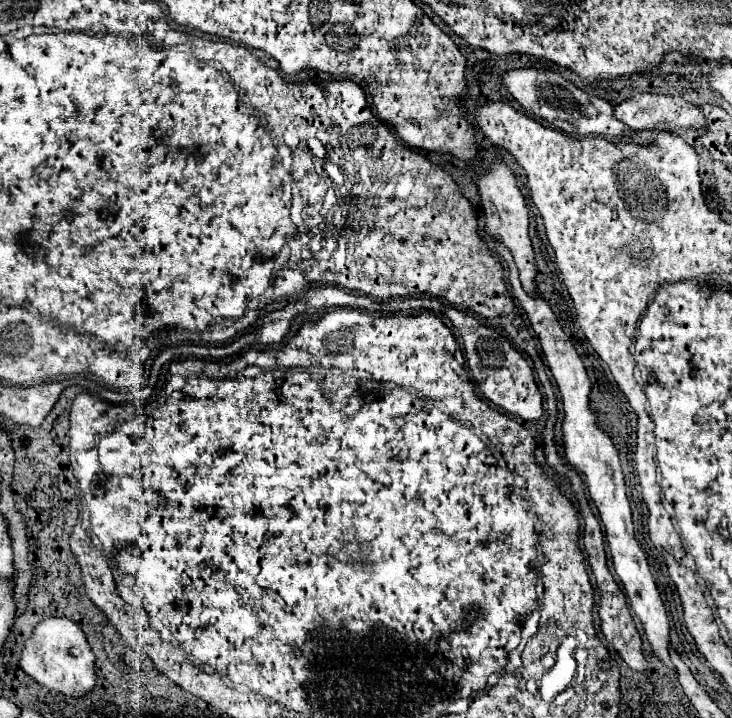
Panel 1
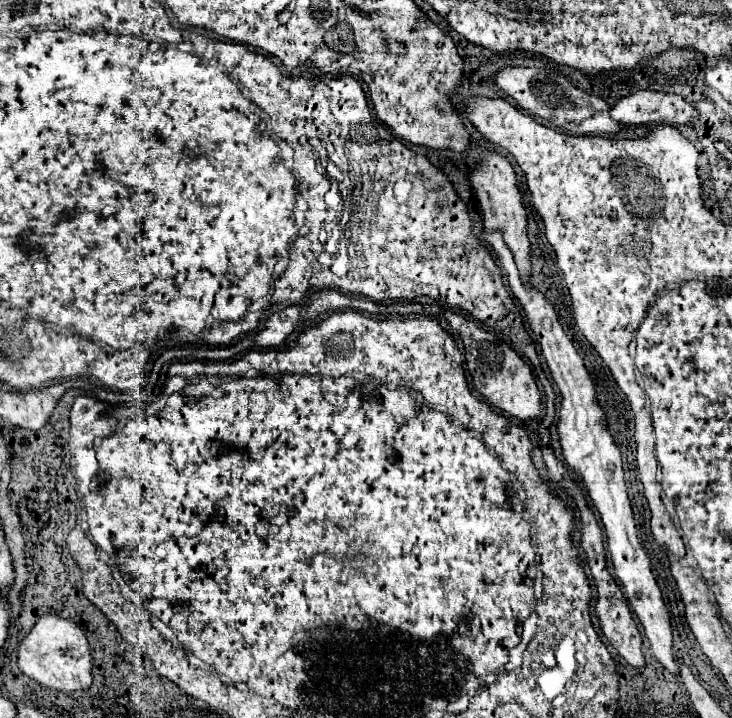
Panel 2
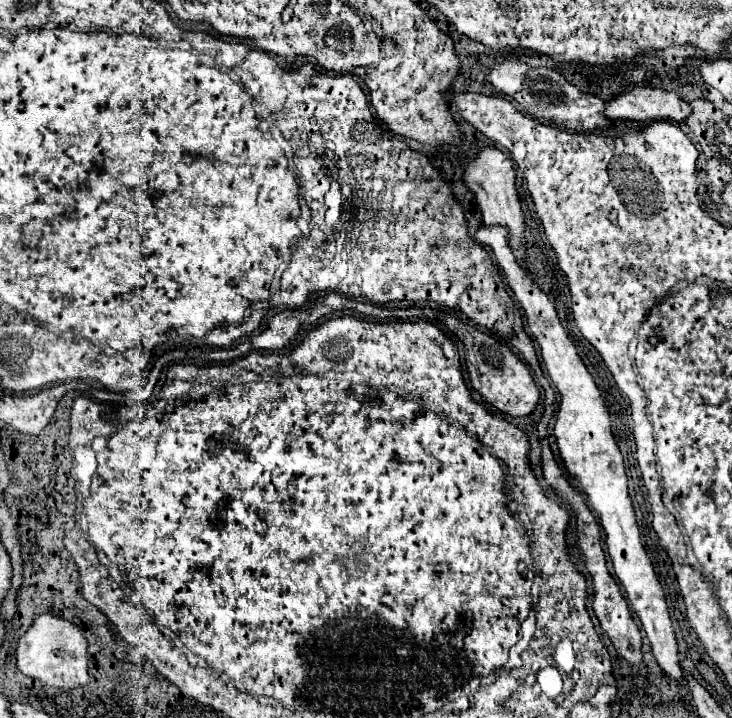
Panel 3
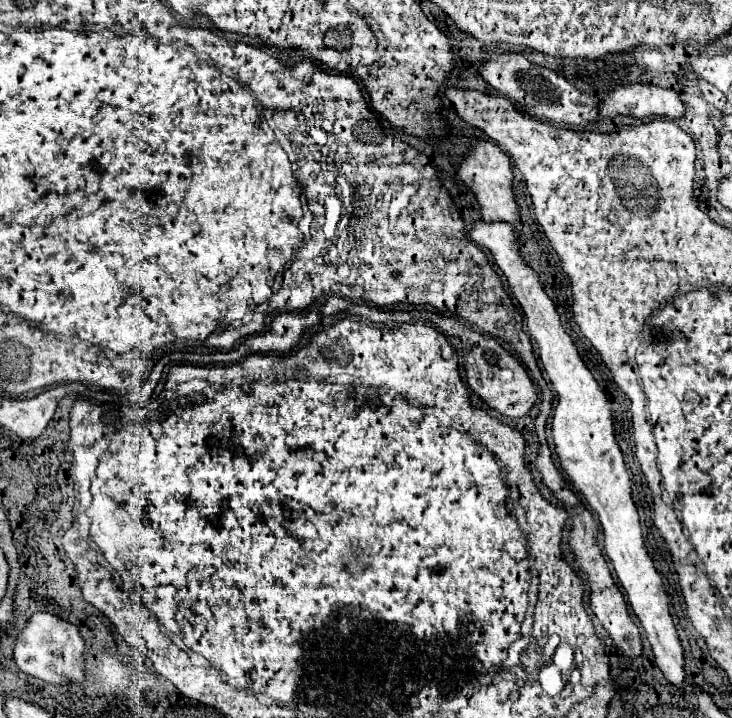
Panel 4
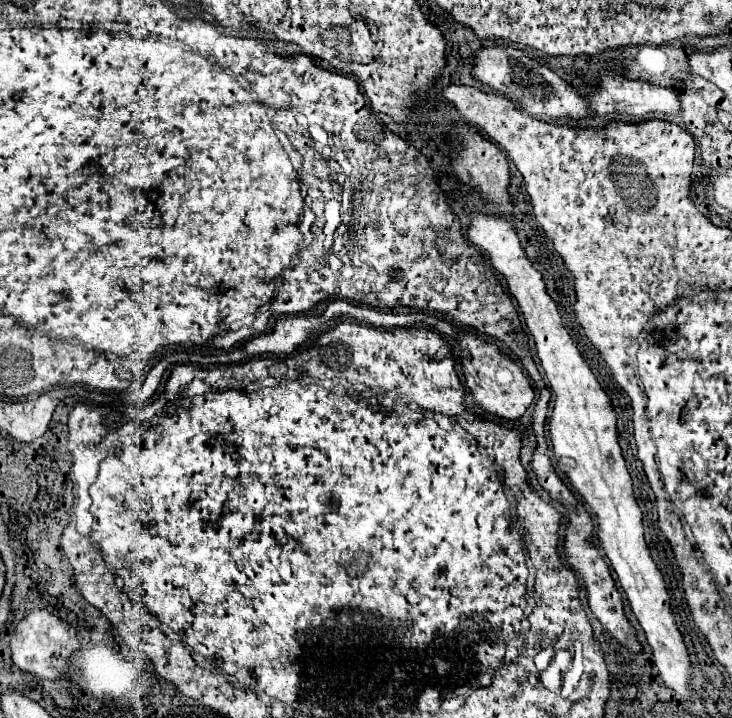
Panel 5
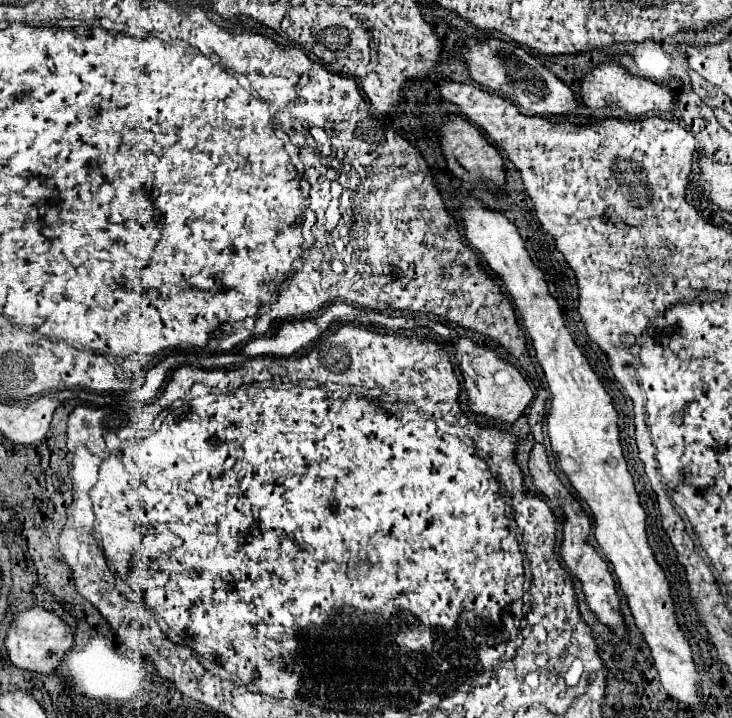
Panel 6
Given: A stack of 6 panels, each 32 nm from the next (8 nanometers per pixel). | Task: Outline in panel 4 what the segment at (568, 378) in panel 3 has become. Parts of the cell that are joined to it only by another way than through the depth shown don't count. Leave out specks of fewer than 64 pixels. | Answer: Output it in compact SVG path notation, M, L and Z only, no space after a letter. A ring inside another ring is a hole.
M478 220L470 238L472 242L476 242L476 246L492 254L494 264L506 276L510 292L514 294L520 308L524 310L526 326L530 330L528 334L536 340L544 370L552 382L554 392L558 394L558 402L554 408L554 422L552 422L552 438L556 444L560 466L572 480L574 488L586 498L588 506L598 514L600 528L604 532L606 554L612 560L614 572L626 592L630 608L640 618L646 630L658 668L664 672L670 684L674 684L676 688L682 688L686 680L684 652L682 652L672 616L668 612L668 594L664 592L662 578L656 572L652 558L648 556L644 540L642 540L638 510L630 494L630 478L628 478L624 458L614 436L610 402L606 394L600 390L590 370L586 368L586 364L582 362L570 336L564 332L556 306L546 296L538 280L538 274L522 260L520 246L516 242L512 228L500 222L486 224L484 220Z

